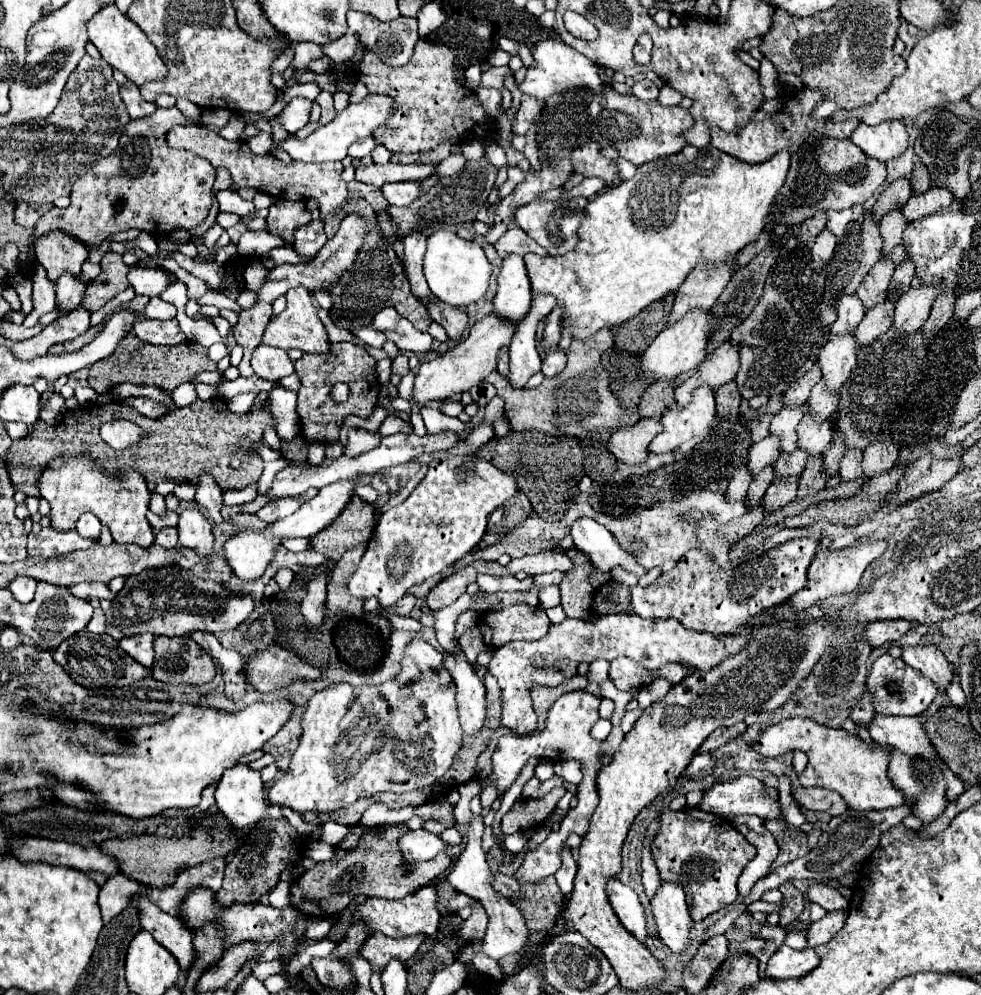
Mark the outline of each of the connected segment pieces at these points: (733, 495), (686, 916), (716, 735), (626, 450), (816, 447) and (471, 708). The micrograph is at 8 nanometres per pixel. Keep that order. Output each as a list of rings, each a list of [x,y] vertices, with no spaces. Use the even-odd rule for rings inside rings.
[[[746,465],[740,467],[740,471],[736,471],[734,477],[732,477],[730,483],[728,483],[728,489],[726,489],[726,497],[728,497],[728,501],[730,501],[730,503],[744,501],[744,499],[746,499],[746,491],[748,491],[750,481],[752,481],[752,475],[748,475]]]
[[[660,883],[660,889],[652,899],[652,913],[664,945],[674,953],[684,953],[692,941],[690,931],[694,927],[684,891],[672,883]]]
[[[738,723],[738,725],[734,725],[732,729],[720,727],[720,729],[716,729],[716,731],[704,741],[704,747],[700,747],[700,751],[714,751],[714,749],[726,745],[732,737],[736,737],[738,733],[744,733],[744,731],[746,731],[746,725],[744,725],[744,723]]]
[[[640,419],[636,427],[624,427],[610,437],[608,449],[610,453],[626,463],[626,465],[640,465],[648,457],[650,441],[662,433],[662,423],[658,419]]]
[[[802,419],[802,423],[796,427],[796,435],[798,435],[798,447],[806,455],[822,455],[832,439],[832,423],[820,421],[812,425],[810,419]]]
[[[450,653],[444,655],[444,667],[450,671],[456,687],[458,687],[458,703],[460,703],[460,723],[466,735],[476,735],[484,727],[486,719],[486,689],[478,679],[474,667],[466,663],[464,653],[458,657]]]

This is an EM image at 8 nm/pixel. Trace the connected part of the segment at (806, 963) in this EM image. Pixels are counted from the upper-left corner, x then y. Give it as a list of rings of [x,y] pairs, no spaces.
[[[782,945],[766,965],[766,979],[798,979],[820,963],[814,949],[790,949]]]

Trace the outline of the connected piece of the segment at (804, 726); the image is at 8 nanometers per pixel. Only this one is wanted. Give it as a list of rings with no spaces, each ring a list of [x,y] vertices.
[[[796,717],[786,719],[776,725],[768,725],[752,741],[754,749],[764,757],[780,757],[788,751],[804,751],[808,755],[808,765],[800,775],[802,787],[826,787],[838,791],[850,809],[868,811],[868,809],[888,809],[904,803],[900,791],[896,791],[886,777],[888,767],[888,749],[864,743],[862,739],[850,735],[844,729],[830,729],[814,723],[812,719]]]

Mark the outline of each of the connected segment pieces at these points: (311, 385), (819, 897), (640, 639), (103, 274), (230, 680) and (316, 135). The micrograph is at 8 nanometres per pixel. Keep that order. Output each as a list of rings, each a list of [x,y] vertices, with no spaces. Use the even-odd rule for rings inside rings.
[[[336,343],[330,347],[330,355],[302,355],[296,363],[296,373],[300,377],[300,391],[298,391],[298,405],[296,405],[296,411],[298,411],[298,417],[300,417],[300,433],[302,437],[308,441],[308,443],[322,443],[322,445],[330,445],[338,439],[338,433],[340,433],[340,427],[344,423],[344,419],[348,415],[356,415],[356,417],[362,417],[362,419],[368,419],[378,403],[378,395],[380,395],[380,383],[376,379],[376,361],[368,355],[368,351],[360,345],[354,345],[354,343]],[[336,383],[346,383],[350,387],[350,395],[344,403],[336,403],[332,397],[330,397],[330,391]]]
[[[818,883],[818,885],[810,887],[808,899],[812,903],[818,903],[820,907],[824,907],[826,911],[838,911],[838,909],[848,907],[848,899],[844,899],[836,889],[832,889],[832,887],[824,885],[824,883]]]
[[[624,613],[602,615],[594,621],[564,619],[558,625],[550,625],[548,635],[538,641],[512,641],[494,651],[488,671],[498,679],[502,689],[502,725],[518,735],[536,731],[538,721],[532,709],[530,689],[536,685],[556,685],[556,675],[552,673],[558,673],[558,685],[562,685],[572,677],[568,673],[578,673],[580,663],[590,664],[596,659],[612,661],[618,657],[630,657],[650,673],[656,673],[666,663],[684,663],[692,671],[708,671],[740,653],[752,641],[752,629],[750,625],[740,633],[714,637],[710,633],[684,629],[676,619],[642,619],[640,615]]]
[[[106,253],[100,261],[100,275],[86,285],[86,291],[82,295],[82,307],[90,313],[104,307],[106,301],[110,301],[120,291],[128,289],[128,271],[132,267],[124,265],[122,255],[118,253]]]
[[[194,631],[190,635],[198,645],[202,645],[208,653],[212,653],[212,657],[220,663],[220,669],[222,669],[222,677],[224,677],[224,683],[226,683],[226,689],[224,689],[224,695],[228,699],[242,699],[242,695],[246,693],[246,675],[244,675],[244,669],[246,669],[246,659],[236,653],[234,649],[224,649],[220,643],[216,643],[218,639],[212,635],[212,633],[202,633],[202,631]]]
[[[368,95],[364,101],[356,103],[356,105],[348,105],[342,113],[338,113],[328,125],[322,125],[320,129],[316,129],[310,137],[306,139],[298,139],[294,135],[286,135],[282,141],[278,141],[276,145],[286,151],[292,159],[296,161],[304,161],[304,163],[322,163],[322,161],[342,161],[346,157],[346,149],[354,143],[360,141],[364,137],[370,137],[370,133],[380,127],[386,125],[388,117],[392,115],[394,107],[392,107],[392,99],[384,97],[384,95]]]

